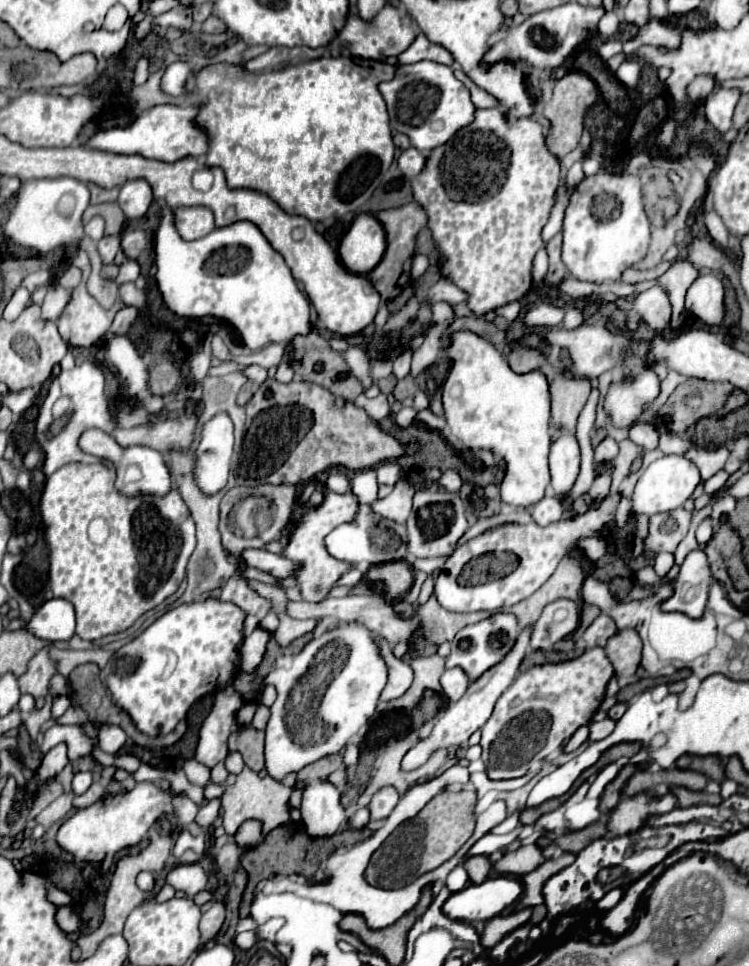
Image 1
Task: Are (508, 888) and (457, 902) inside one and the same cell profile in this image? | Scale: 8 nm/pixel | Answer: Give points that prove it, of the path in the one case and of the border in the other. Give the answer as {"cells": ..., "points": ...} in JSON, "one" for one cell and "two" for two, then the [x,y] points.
{"cells":"one","points":[[482,902]]}

